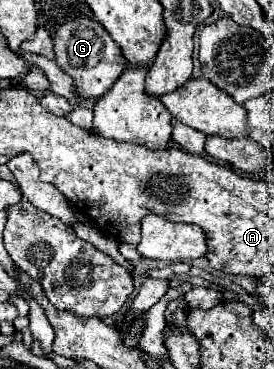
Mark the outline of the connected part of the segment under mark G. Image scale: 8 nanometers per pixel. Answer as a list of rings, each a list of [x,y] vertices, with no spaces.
[[[75,17],[57,29],[55,33],[55,53],[57,65],[69,73],[83,97],[101,97],[115,83],[115,79],[127,67],[121,47],[109,37],[107,29],[89,17]]]

